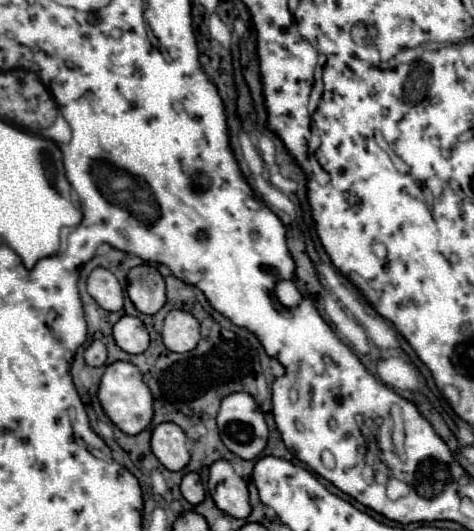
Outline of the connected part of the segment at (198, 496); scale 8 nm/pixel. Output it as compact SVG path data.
M188 473L188 475L184 475L180 489L182 489L184 499L186 499L186 501L190 501L192 505L202 503L202 501L204 501L204 497L206 497L206 493L204 493L204 487L202 487L202 483L200 483L200 475L198 475L198 473Z

